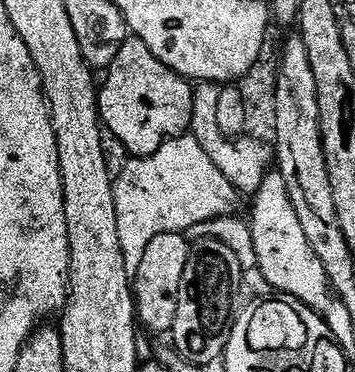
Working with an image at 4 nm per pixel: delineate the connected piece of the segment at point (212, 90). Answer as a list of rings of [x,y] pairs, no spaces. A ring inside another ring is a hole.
[[[199,82],[193,86],[193,120],[191,134],[199,140],[203,152],[211,158],[215,168],[227,176],[227,180],[242,195],[252,196],[263,184],[265,175],[271,166],[271,150],[261,142],[242,140],[243,142],[228,142],[221,131],[221,90],[216,82]]]

